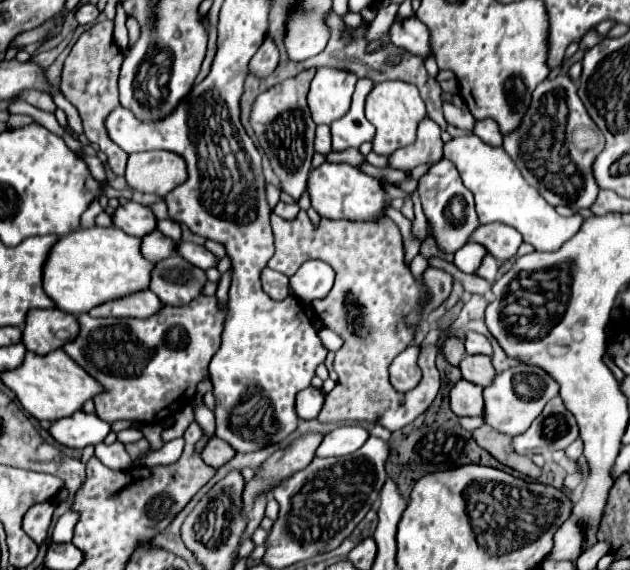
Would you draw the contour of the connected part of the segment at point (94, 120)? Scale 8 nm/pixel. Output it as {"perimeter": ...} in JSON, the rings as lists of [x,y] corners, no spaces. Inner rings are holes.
{"perimeter":[[[103,21],[95,23],[89,31],[85,31],[79,41],[73,45],[69,57],[65,59],[63,67],[63,81],[61,81],[61,93],[77,107],[81,119],[83,119],[83,129],[85,137],[93,143],[99,145],[100,150],[107,155],[107,163],[117,175],[123,175],[125,171],[128,154],[117,144],[107,137],[105,133],[105,117],[119,105],[119,93],[117,93],[117,79],[119,79],[119,69],[123,63],[123,55],[119,47],[113,41],[113,23]]]}

